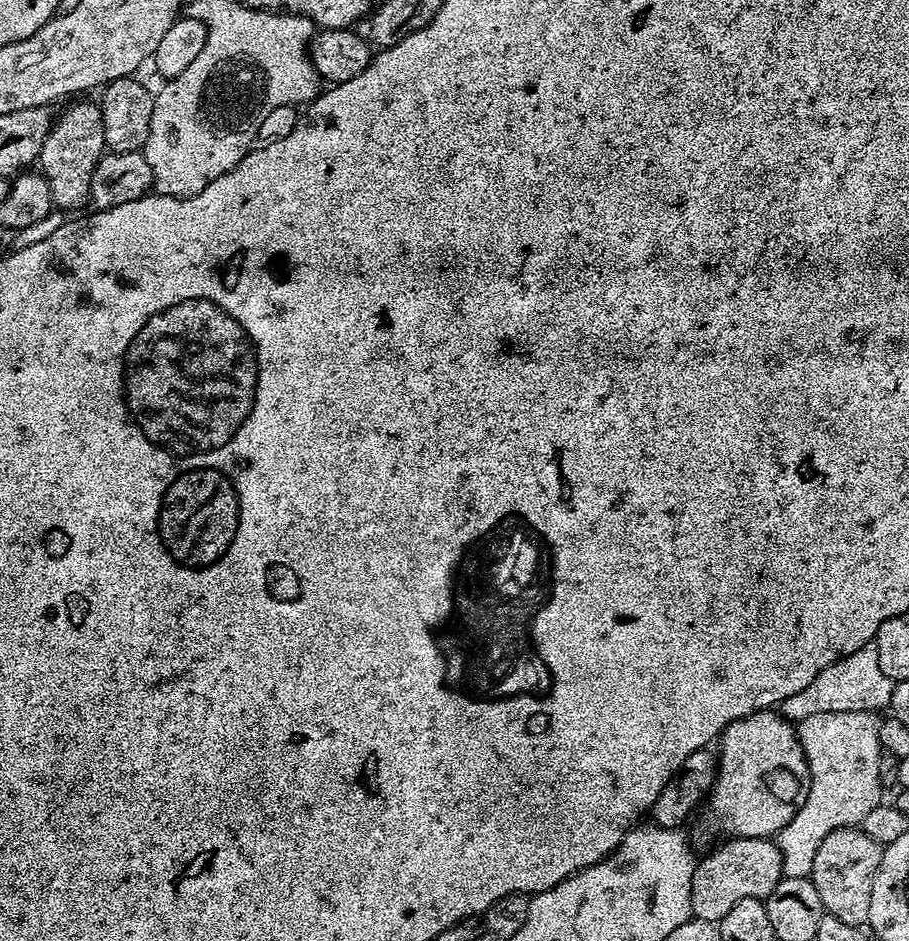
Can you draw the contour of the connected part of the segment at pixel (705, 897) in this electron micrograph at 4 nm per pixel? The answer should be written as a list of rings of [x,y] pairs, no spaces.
[[[737,836],[725,839],[721,848],[710,853],[705,860],[701,859],[694,870],[692,879],[692,914],[697,920],[710,920],[718,922],[730,914],[730,909],[738,906],[742,898],[754,898],[764,900],[784,879],[784,859],[780,853],[779,843],[775,839],[759,836],[758,838],[746,838]]]

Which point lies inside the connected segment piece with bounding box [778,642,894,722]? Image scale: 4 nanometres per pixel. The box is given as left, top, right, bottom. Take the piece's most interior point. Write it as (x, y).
(856, 682)

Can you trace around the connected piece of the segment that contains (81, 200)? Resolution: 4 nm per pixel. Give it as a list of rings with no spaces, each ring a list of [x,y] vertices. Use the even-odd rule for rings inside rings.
[[[88,98],[81,104],[72,104],[64,113],[55,117],[50,134],[46,138],[46,142],[40,151],[40,159],[38,161],[39,171],[46,178],[46,182],[50,186],[50,194],[52,195],[53,205],[60,210],[69,210],[68,208],[80,208],[83,204],[87,205],[92,199],[90,194],[90,184],[94,178],[94,170],[98,166],[98,162],[106,154],[104,146],[104,127],[102,126],[102,114],[100,113],[99,103],[88,101]]]

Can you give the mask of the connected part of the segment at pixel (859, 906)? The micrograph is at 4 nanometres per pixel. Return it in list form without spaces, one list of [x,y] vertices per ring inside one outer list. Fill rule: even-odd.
[[[860,826],[839,828],[831,832],[818,848],[810,877],[818,890],[818,898],[822,898],[825,913],[842,918],[842,922],[867,925],[874,878],[883,857],[884,848],[874,838],[868,837]]]

